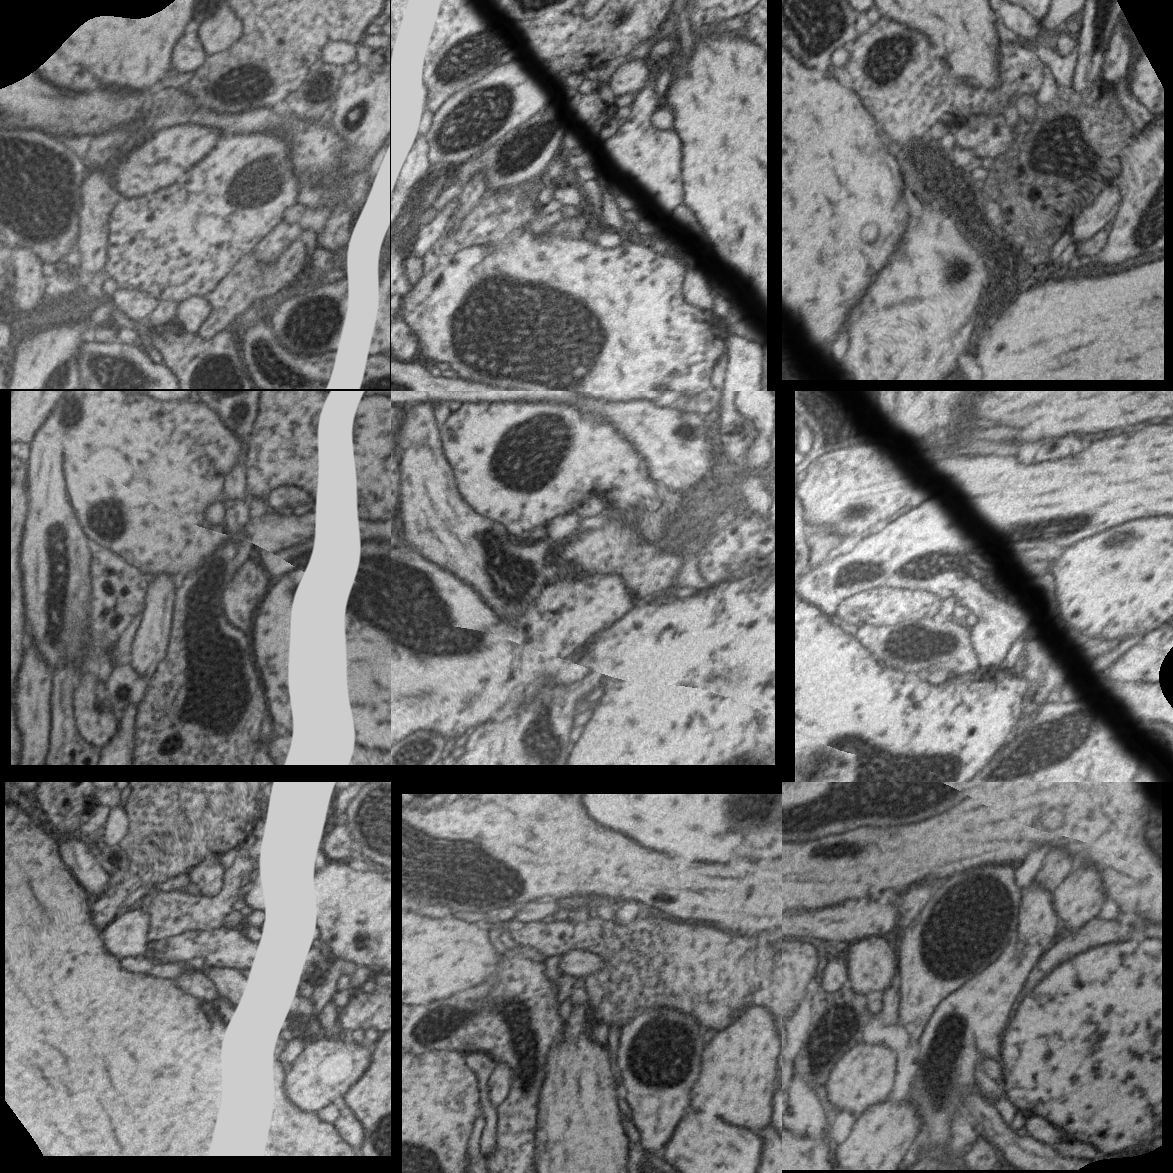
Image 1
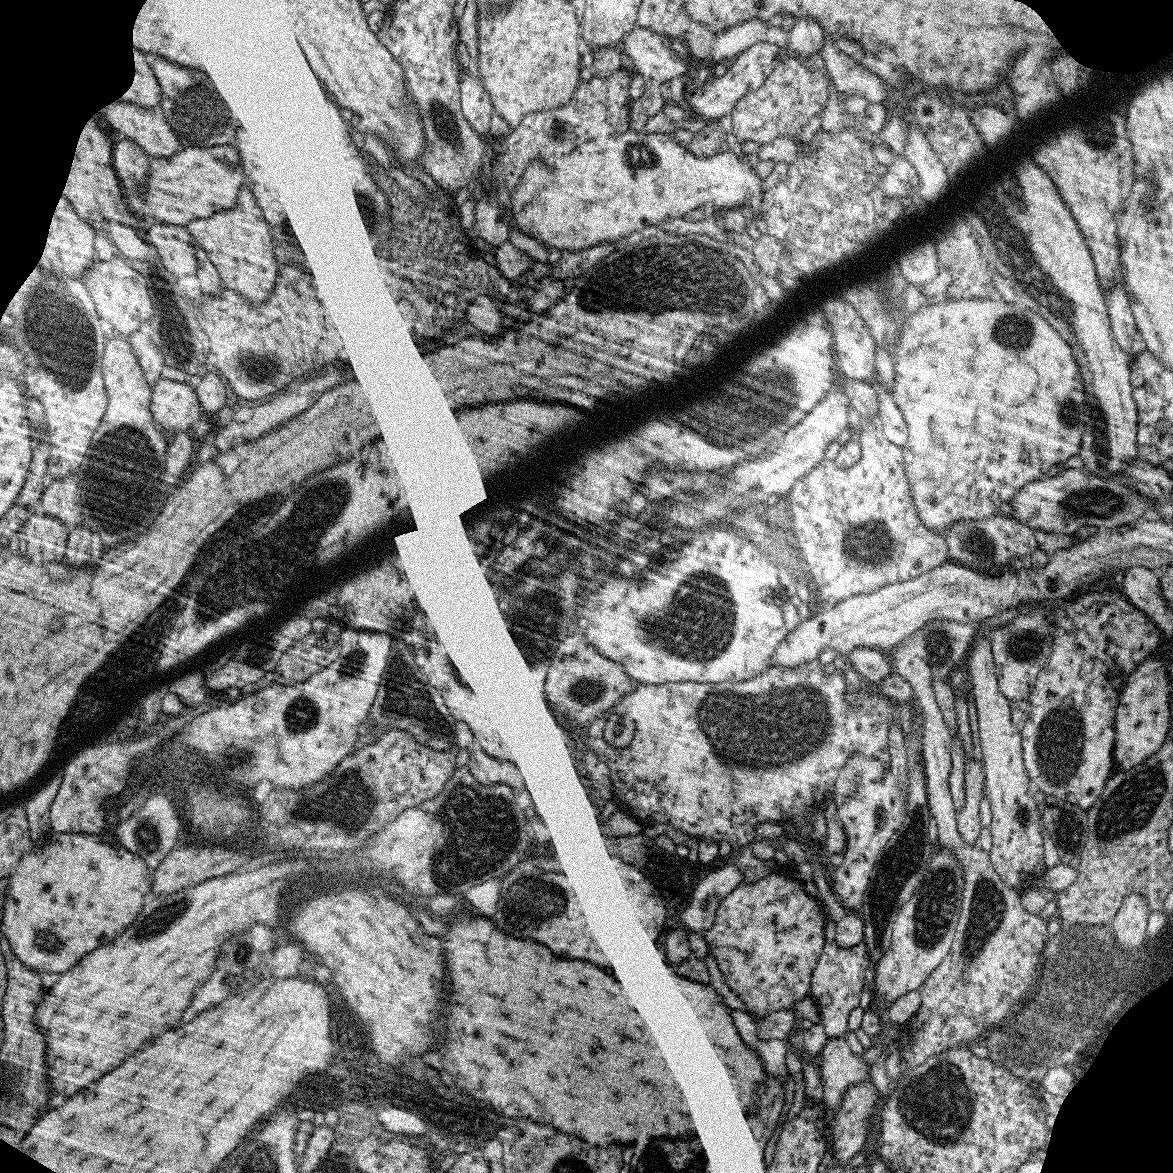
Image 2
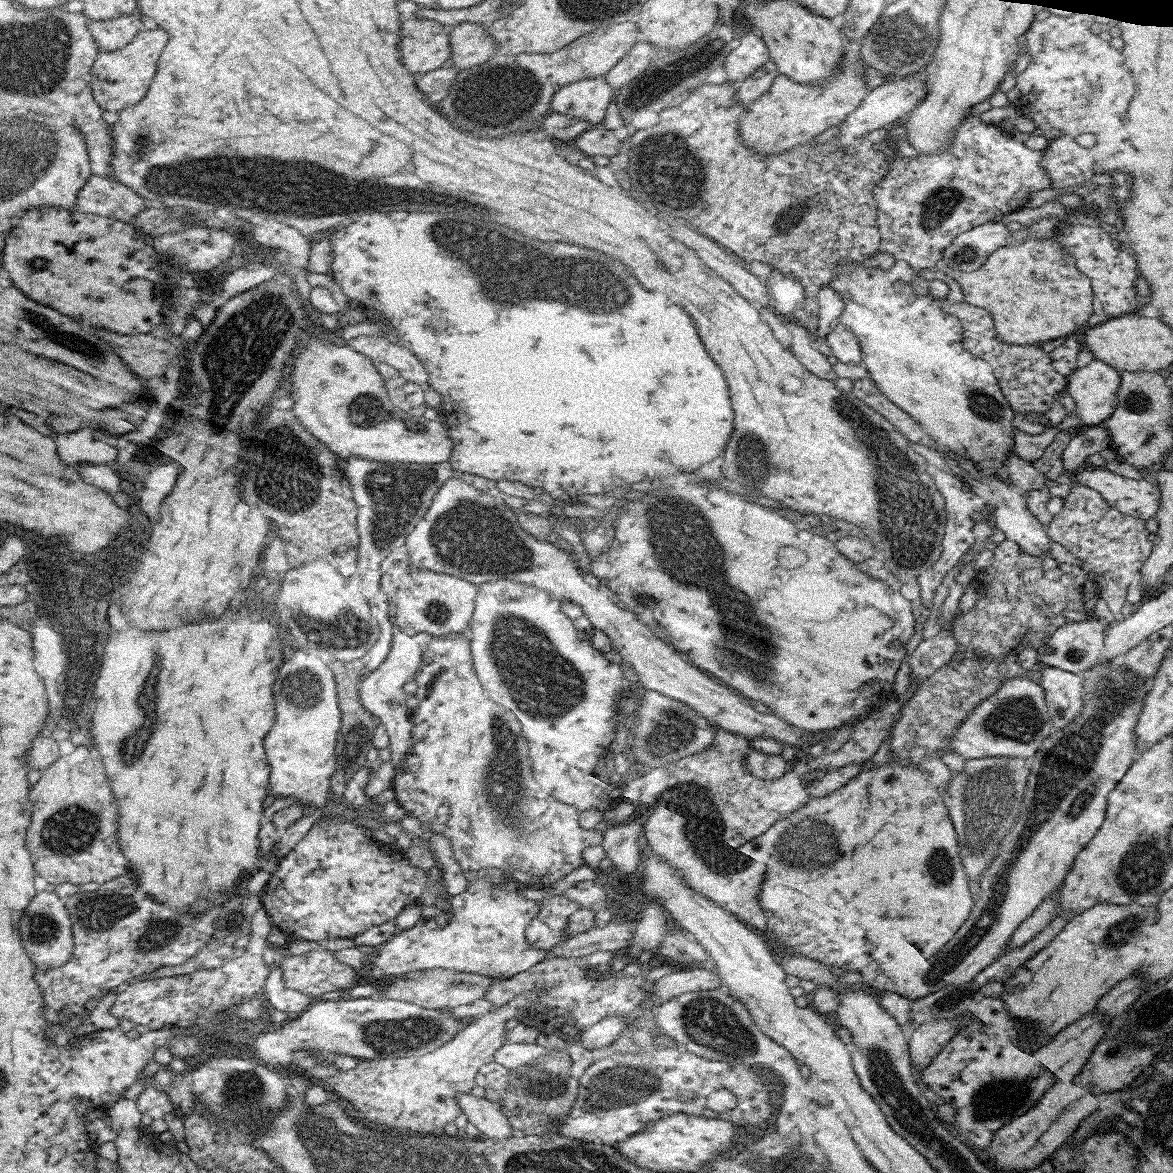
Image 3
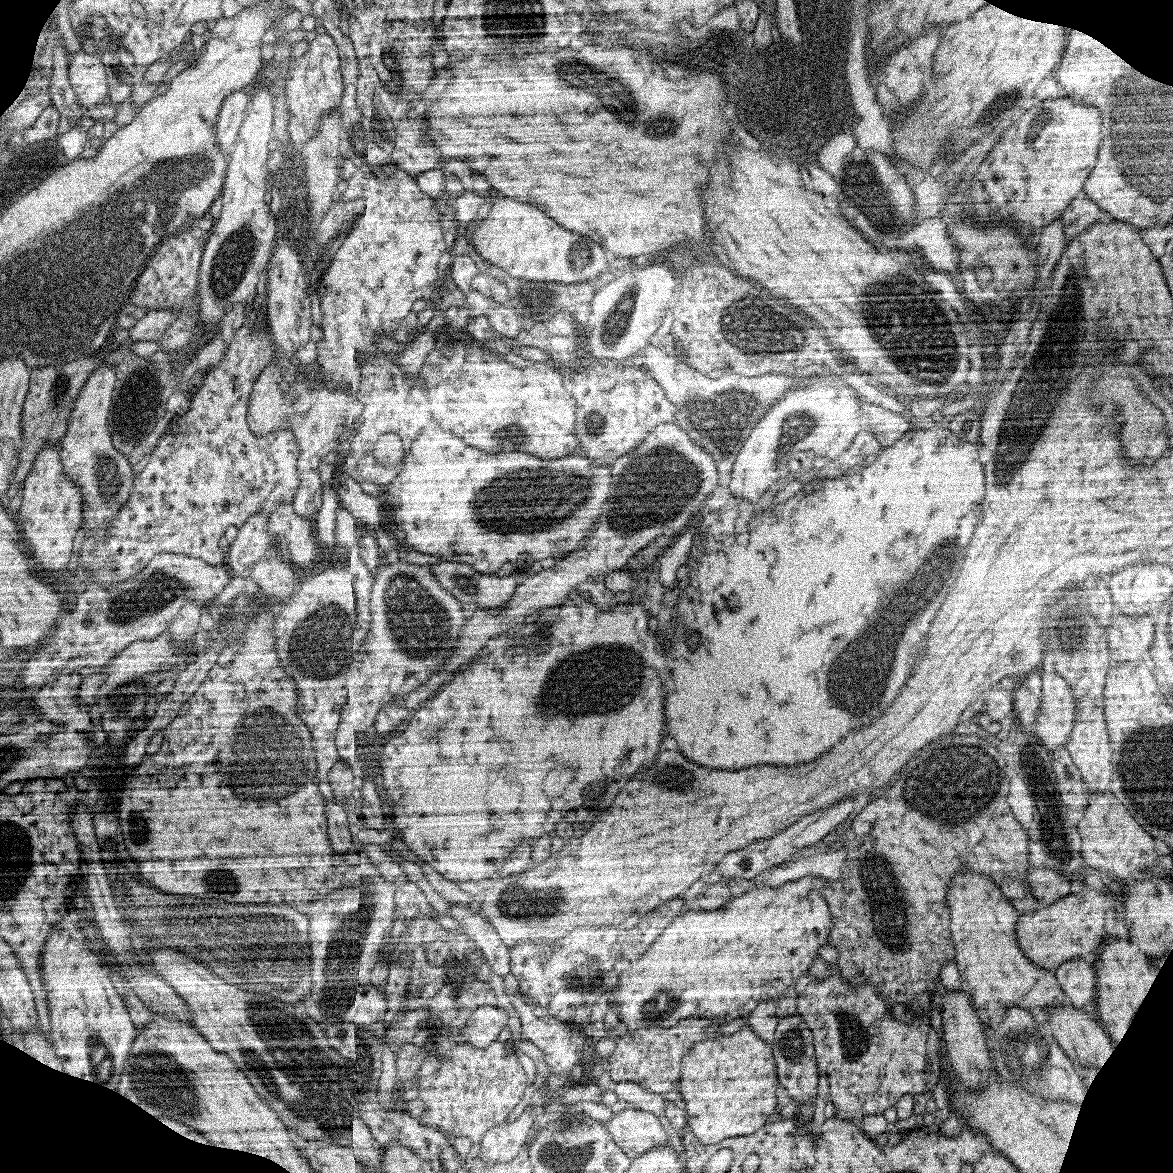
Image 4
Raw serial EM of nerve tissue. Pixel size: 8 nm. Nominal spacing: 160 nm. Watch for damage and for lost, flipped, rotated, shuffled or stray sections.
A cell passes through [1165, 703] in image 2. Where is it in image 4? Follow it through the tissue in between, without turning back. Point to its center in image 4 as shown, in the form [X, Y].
[51, 513]

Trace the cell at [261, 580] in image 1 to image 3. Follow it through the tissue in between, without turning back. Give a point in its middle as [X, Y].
[865, 739]

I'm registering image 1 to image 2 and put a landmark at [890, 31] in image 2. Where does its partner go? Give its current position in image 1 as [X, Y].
[48, 915]

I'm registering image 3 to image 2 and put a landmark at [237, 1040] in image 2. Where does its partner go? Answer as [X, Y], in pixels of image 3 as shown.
[57, 488]

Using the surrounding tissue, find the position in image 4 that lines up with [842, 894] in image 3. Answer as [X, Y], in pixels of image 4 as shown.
[207, 779]

